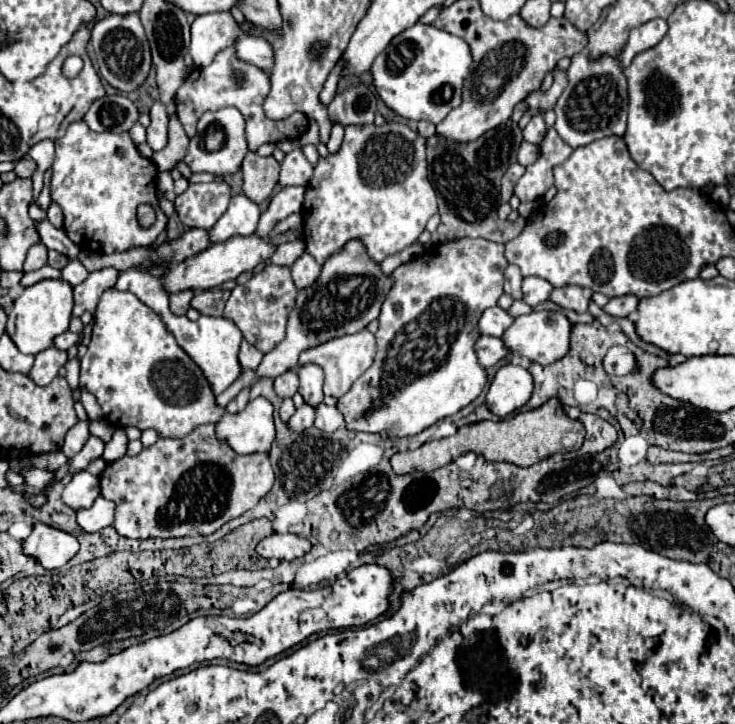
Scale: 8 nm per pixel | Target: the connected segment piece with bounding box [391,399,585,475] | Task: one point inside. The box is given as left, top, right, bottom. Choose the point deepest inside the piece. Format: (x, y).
(528, 437)

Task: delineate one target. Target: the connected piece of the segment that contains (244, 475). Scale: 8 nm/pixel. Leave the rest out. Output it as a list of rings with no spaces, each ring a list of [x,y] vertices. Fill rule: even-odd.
[[[201,425],[193,433],[181,439],[159,439],[149,449],[143,449],[135,457],[121,457],[107,463],[101,479],[101,495],[115,501],[115,529],[129,539],[149,539],[149,537],[185,537],[185,535],[209,535],[217,531],[229,519],[243,515],[247,509],[255,507],[259,499],[269,493],[273,485],[273,467],[267,453],[239,455],[227,441],[219,439],[215,425]]]

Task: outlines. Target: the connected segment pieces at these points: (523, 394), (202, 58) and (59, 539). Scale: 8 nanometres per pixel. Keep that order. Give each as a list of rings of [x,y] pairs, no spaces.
[[[503,365],[495,379],[491,381],[491,387],[487,391],[487,401],[485,405],[499,417],[505,417],[519,407],[523,407],[531,395],[533,395],[533,375],[519,367],[519,365]]]
[[[231,13],[197,15],[191,25],[189,55],[197,67],[209,65],[219,51],[223,51],[235,37],[241,35],[239,25]]]
[[[35,523],[31,535],[23,541],[23,553],[35,557],[49,571],[63,567],[69,559],[75,557],[77,551],[77,537],[45,523]]]

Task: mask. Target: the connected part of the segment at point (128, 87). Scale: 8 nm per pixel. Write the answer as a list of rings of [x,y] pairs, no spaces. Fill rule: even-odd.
[[[137,13],[109,15],[97,21],[91,29],[91,45],[95,47],[99,73],[107,79],[111,87],[123,93],[131,93],[145,83],[151,71],[151,51],[149,51],[149,41],[145,37],[145,29]]]

